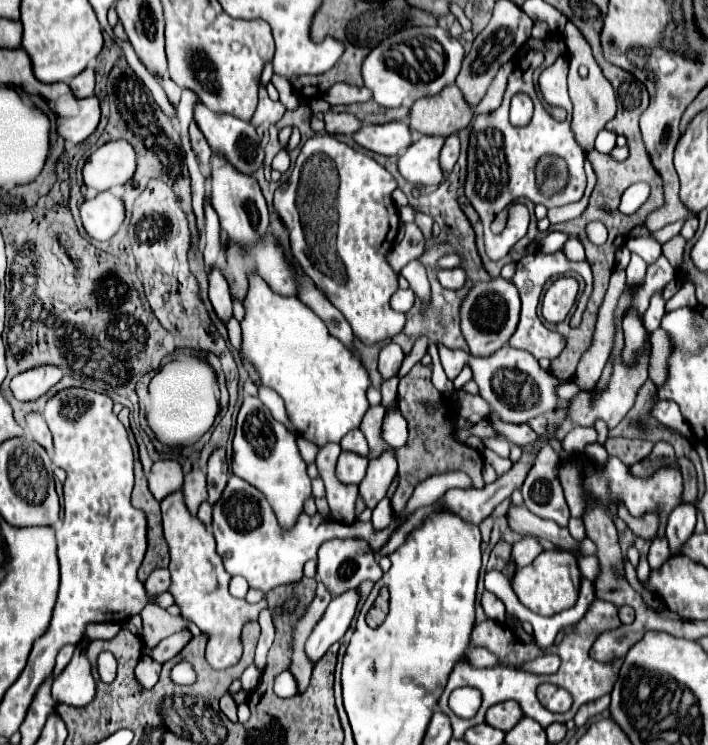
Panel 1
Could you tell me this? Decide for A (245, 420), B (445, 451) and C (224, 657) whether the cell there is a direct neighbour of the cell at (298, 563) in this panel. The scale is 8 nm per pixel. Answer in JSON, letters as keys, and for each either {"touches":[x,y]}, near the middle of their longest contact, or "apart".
{"A":{"touches":[269,503]},"B":{"touches":[429,477]},"C":{"touches":[218,553]}}

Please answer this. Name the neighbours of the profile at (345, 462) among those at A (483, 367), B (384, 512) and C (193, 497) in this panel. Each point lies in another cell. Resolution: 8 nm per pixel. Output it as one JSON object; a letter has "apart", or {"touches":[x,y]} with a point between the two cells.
{"A":"apart","B":"apart","C":"apart"}

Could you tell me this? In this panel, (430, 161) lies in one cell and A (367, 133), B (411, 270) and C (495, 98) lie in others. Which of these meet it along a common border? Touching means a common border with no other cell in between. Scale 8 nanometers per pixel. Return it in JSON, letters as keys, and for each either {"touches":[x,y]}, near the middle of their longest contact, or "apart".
{"A":{"touches":[406,149]},"B":"apart","C":"apart"}

